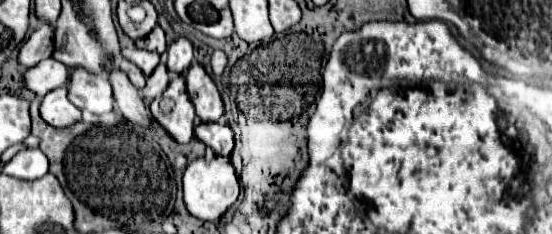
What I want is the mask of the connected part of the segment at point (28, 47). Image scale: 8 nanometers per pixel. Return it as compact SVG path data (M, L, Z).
M43 23L37 31L31 33L31 37L21 45L19 49L19 55L17 55L17 61L23 65L23 67L33 67L37 65L39 61L43 59L49 59L51 57L51 47L53 43L53 27L49 27L47 23Z

